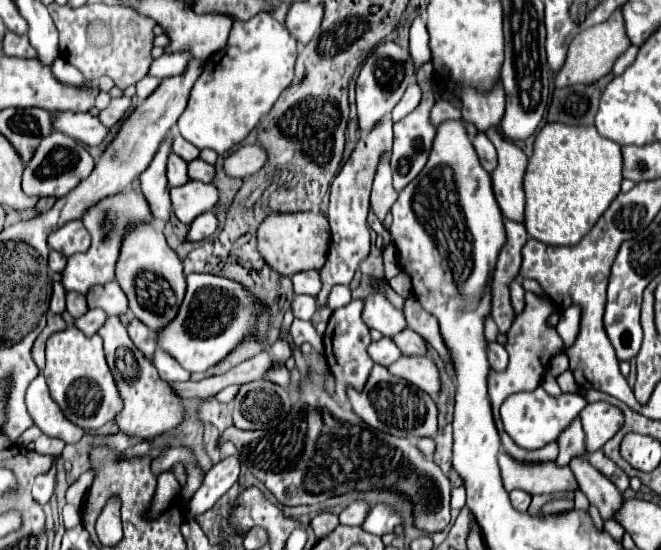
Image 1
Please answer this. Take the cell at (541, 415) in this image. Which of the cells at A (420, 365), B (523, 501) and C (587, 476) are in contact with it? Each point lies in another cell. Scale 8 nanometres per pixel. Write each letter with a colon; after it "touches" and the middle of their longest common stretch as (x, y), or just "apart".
A: apart
B: apart
C: apart

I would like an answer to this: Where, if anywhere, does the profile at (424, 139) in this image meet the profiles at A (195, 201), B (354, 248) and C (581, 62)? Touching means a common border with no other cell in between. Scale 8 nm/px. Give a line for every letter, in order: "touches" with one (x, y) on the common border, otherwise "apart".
A: apart
B: touches (392, 138)
C: apart

